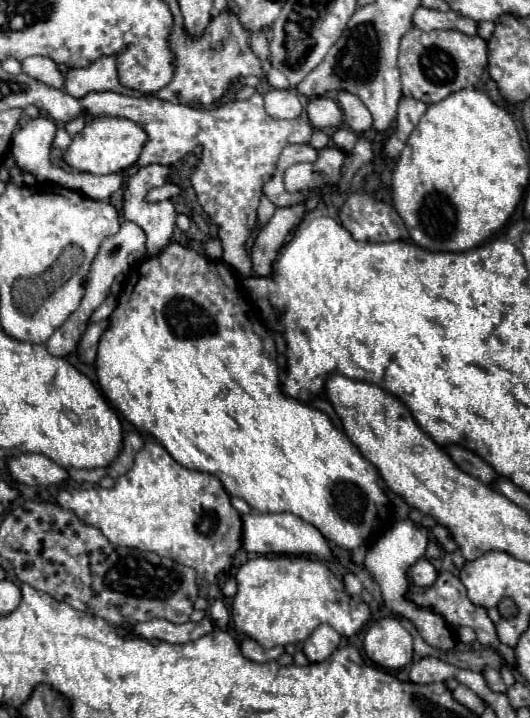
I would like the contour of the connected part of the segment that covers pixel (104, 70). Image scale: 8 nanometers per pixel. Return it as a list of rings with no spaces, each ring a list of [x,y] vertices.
[[[102,57],[88,67],[72,67],[64,75],[64,89],[72,97],[84,97],[88,91],[120,91],[116,59]]]

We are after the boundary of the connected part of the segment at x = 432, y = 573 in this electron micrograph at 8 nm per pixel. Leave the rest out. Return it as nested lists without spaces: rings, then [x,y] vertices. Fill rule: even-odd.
[[[420,559],[416,565],[410,569],[410,579],[418,587],[430,587],[436,581],[436,567],[428,559]]]

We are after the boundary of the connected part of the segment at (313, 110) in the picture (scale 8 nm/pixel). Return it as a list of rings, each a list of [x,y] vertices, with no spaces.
[[[320,95],[320,97],[310,97],[306,105],[306,113],[310,123],[316,129],[328,129],[328,127],[338,127],[342,123],[342,109],[336,105],[334,99]]]

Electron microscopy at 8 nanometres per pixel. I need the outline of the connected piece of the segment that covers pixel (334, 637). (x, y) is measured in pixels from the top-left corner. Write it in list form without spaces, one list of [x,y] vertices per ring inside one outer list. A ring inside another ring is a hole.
[[[320,625],[306,641],[304,641],[304,655],[308,657],[310,663],[320,663],[328,655],[332,655],[338,645],[342,643],[342,637],[330,627],[330,625]]]

